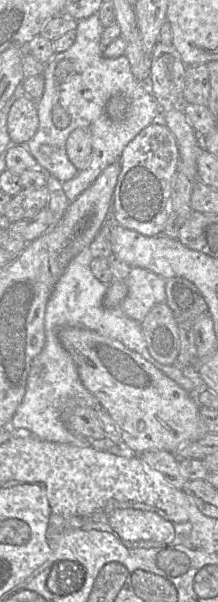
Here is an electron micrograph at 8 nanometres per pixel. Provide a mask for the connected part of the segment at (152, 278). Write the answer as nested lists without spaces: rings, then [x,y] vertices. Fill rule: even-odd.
[[[132,267],[125,282],[128,294],[121,307],[133,320],[142,322],[155,305],[166,301],[166,280],[152,271]]]

